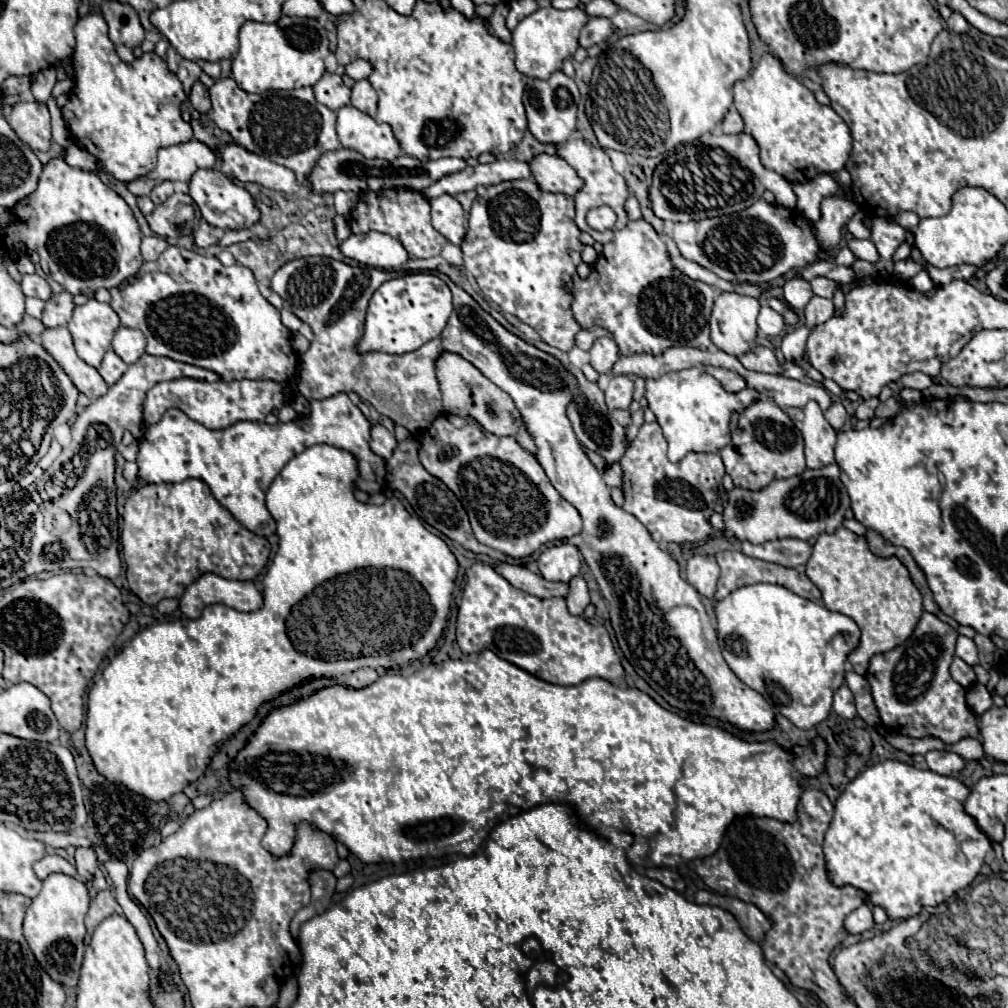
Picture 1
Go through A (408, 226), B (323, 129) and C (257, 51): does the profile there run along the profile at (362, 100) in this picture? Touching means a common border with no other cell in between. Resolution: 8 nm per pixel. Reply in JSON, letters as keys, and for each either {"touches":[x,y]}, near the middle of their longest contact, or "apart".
{"A":"apart","B":"apart","C":"apart"}

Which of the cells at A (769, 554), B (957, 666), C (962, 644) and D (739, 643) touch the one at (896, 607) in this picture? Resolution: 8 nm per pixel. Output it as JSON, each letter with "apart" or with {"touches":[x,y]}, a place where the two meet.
{"A":{"touches":[809,557]},"B":"apart","C":"apart","D":{"touches":[853,621]}}

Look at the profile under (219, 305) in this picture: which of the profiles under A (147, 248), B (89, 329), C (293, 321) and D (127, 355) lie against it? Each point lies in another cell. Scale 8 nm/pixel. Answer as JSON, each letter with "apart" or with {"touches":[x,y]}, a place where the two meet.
{"A":{"touches":[158,255]},"B":{"touches":[115,313]},"C":{"touches":[283,322]},"D":{"touches":[139,331]}}

